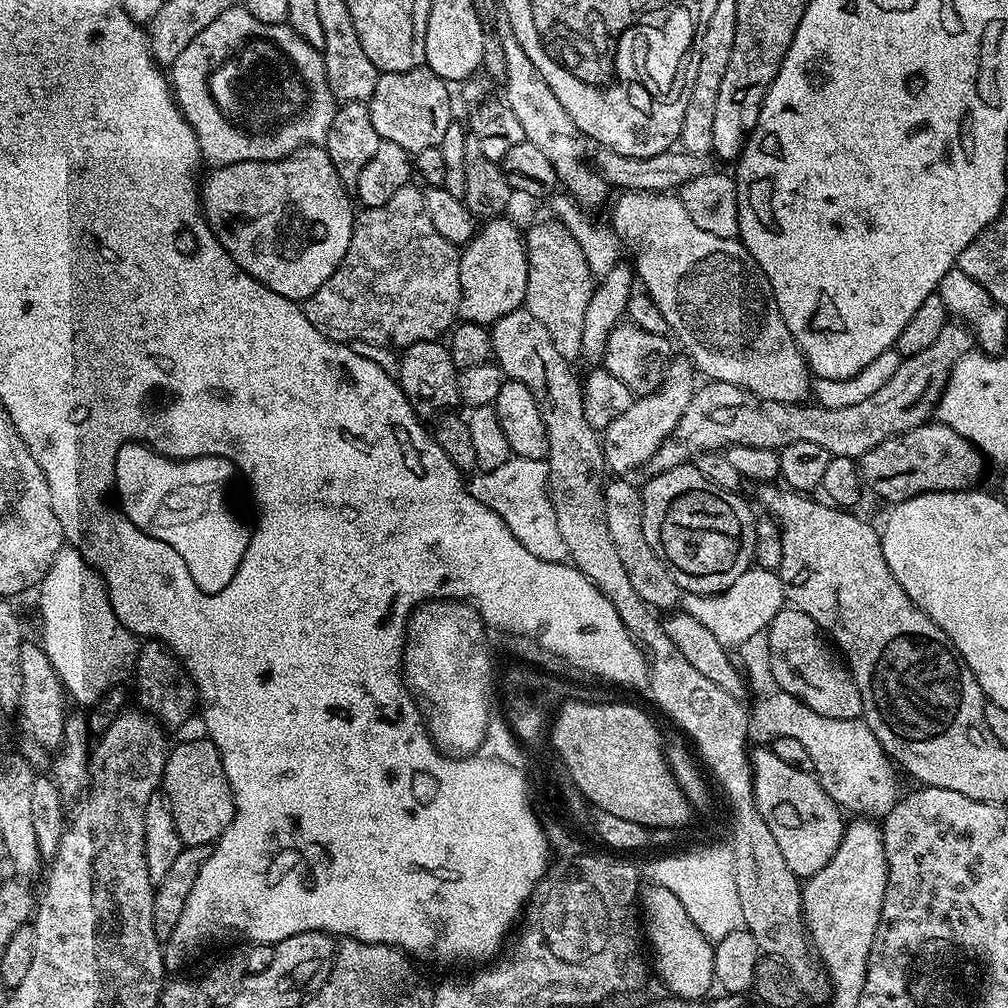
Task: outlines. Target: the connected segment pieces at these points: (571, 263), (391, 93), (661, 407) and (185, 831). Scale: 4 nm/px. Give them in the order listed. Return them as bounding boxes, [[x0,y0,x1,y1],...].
[[523,218,594,362],[366,66,454,154],[603,355,694,474],[162,739,236,845]]

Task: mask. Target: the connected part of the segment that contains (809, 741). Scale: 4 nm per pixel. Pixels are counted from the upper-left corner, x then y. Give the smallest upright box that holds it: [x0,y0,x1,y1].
[738,631,898,818]

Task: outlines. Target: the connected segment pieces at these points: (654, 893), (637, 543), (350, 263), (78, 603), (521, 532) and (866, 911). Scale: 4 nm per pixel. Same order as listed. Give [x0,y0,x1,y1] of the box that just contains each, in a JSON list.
[[639,882,714,1000],[604,478,681,609],[302,183,460,346],[38,546,138,706],[470,456,569,560],[800,818,888,1006]]

